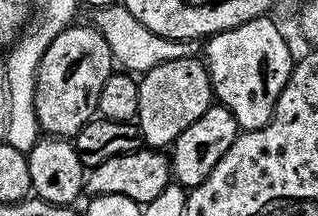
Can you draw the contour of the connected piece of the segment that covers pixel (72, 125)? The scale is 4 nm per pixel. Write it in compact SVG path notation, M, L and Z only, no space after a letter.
M70 25L47 45L47 53L37 70L37 120L42 132L49 137L72 137L99 111L103 85L114 74L115 60L109 43L92 25Z

